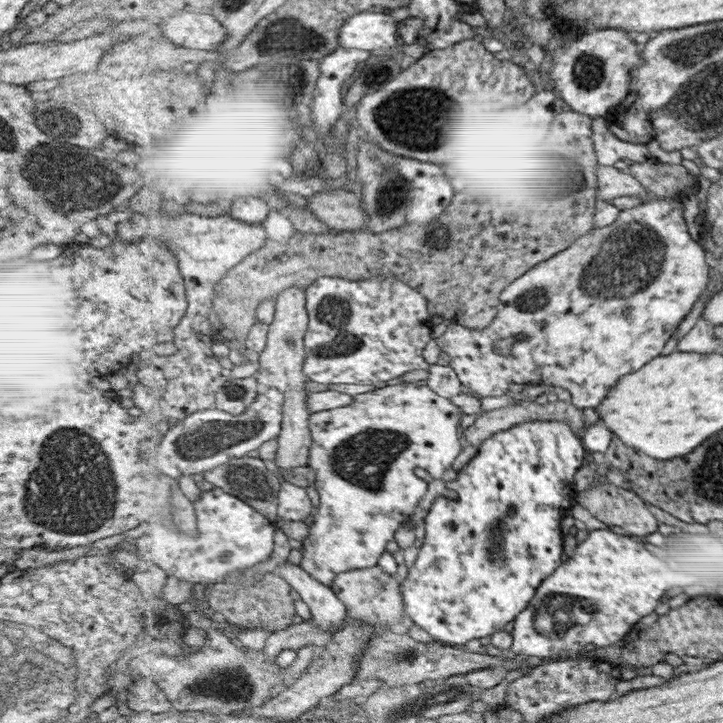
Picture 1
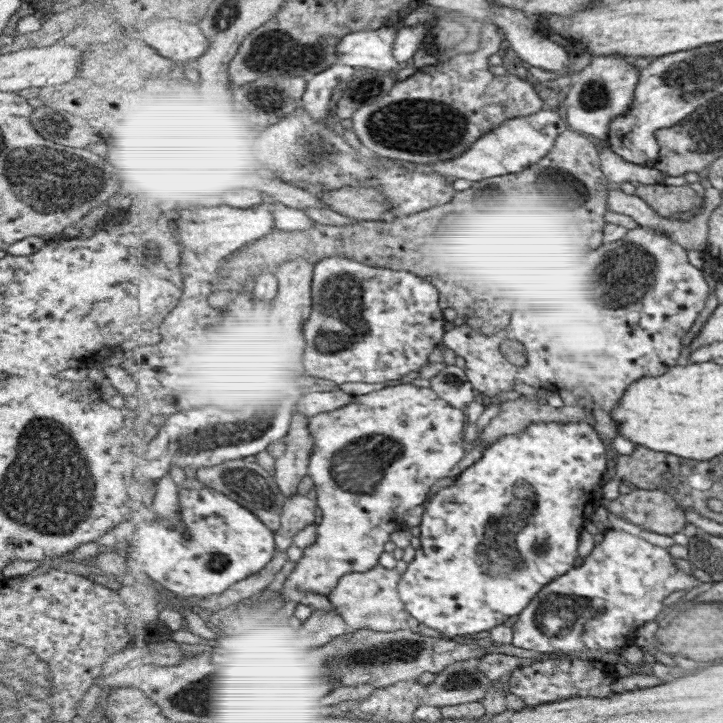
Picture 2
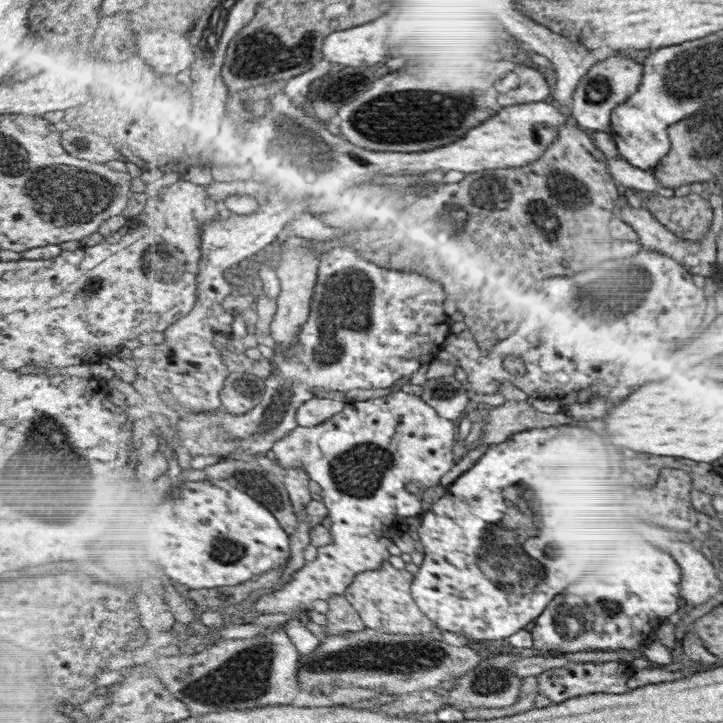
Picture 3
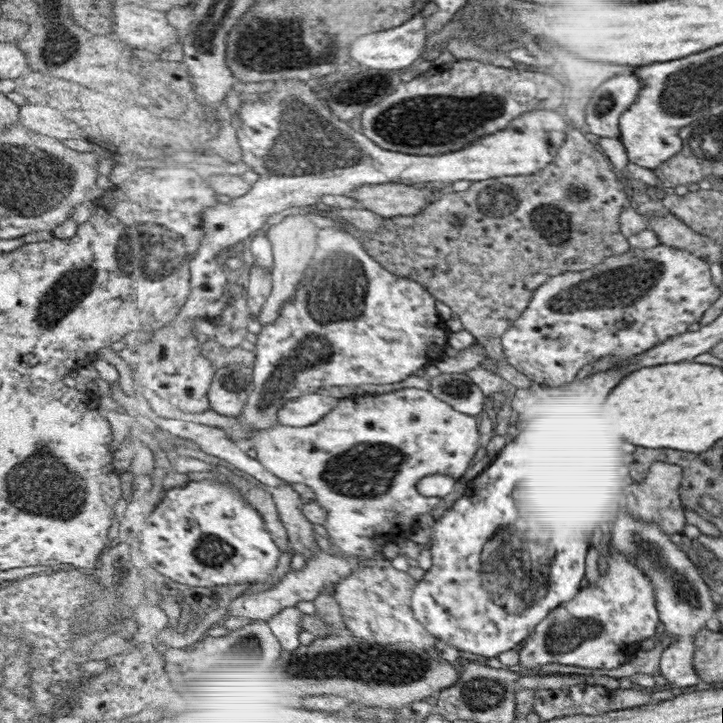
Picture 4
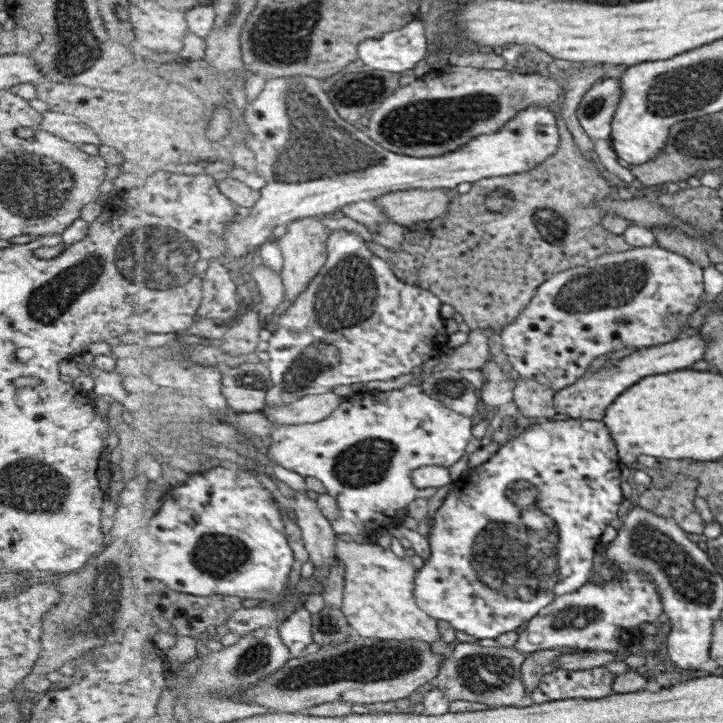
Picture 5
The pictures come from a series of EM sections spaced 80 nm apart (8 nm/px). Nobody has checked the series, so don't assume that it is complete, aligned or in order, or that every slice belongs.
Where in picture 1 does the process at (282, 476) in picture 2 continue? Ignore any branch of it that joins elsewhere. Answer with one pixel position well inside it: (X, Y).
(282, 363)

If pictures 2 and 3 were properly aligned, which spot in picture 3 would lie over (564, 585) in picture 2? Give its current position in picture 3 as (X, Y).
(575, 586)

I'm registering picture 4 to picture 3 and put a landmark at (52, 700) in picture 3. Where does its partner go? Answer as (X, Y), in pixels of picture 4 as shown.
(60, 685)

